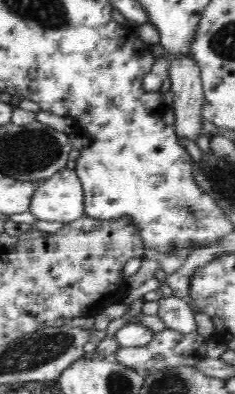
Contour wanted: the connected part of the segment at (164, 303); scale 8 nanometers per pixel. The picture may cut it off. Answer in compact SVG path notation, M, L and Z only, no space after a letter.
M160 296L157 300L157 316L166 324L166 328L179 332L193 332L196 330L194 310L189 298Z

